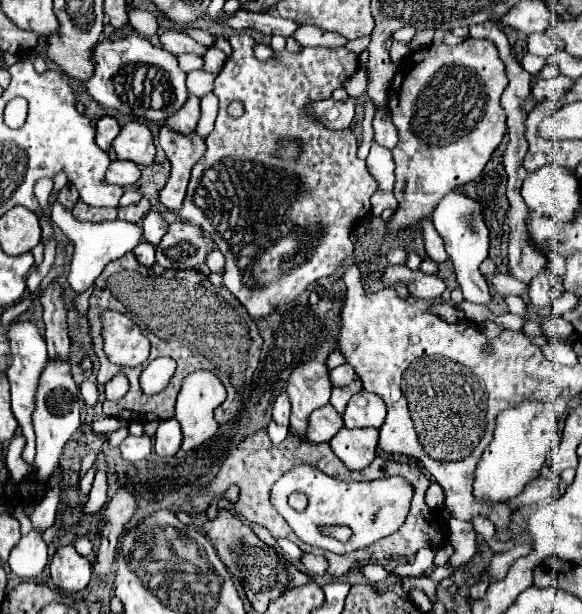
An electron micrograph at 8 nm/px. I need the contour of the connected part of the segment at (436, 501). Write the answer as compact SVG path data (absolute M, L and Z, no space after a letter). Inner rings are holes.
M430 483L428 491L426 491L426 505L430 509L440 509L442 507L442 501L444 501L444 493L442 493L442 487L438 483Z

